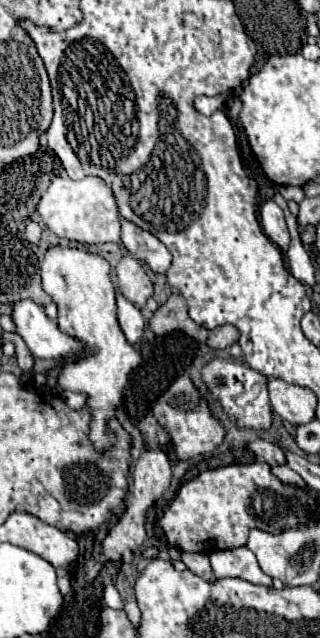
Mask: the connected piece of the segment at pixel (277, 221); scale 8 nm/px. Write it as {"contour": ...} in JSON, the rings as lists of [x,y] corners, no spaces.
{"contour":[[[271,198],[271,200],[265,200],[261,210],[261,226],[265,230],[265,234],[283,250],[287,252],[289,248],[289,232],[287,232],[287,224],[285,224],[285,216],[283,216],[283,210],[279,208],[279,204]]]}

